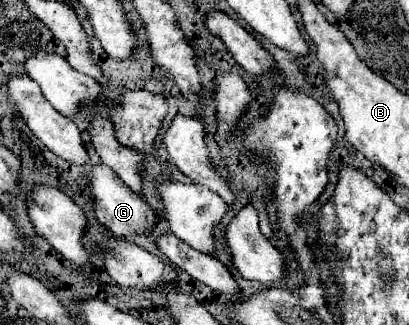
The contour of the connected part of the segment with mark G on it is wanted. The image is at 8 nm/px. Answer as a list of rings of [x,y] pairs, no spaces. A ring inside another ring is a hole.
[[[96,165],[94,171],[90,173],[90,183],[88,183],[94,199],[94,213],[100,219],[100,223],[112,231],[116,237],[130,237],[130,235],[144,235],[152,233],[154,225],[158,223],[156,211],[140,199],[138,193],[134,193],[110,167],[106,165]]]

